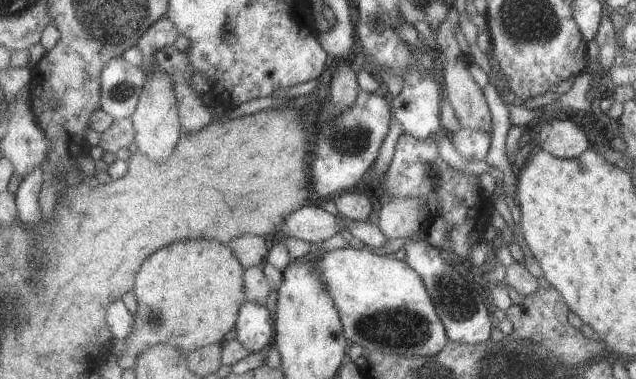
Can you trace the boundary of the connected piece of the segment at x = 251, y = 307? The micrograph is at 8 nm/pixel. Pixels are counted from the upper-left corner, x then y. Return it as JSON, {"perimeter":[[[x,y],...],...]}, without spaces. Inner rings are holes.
{"perimeter":[[[247,302],[240,313],[236,327],[237,339],[253,352],[272,346],[276,339],[276,319],[269,307]]]}

